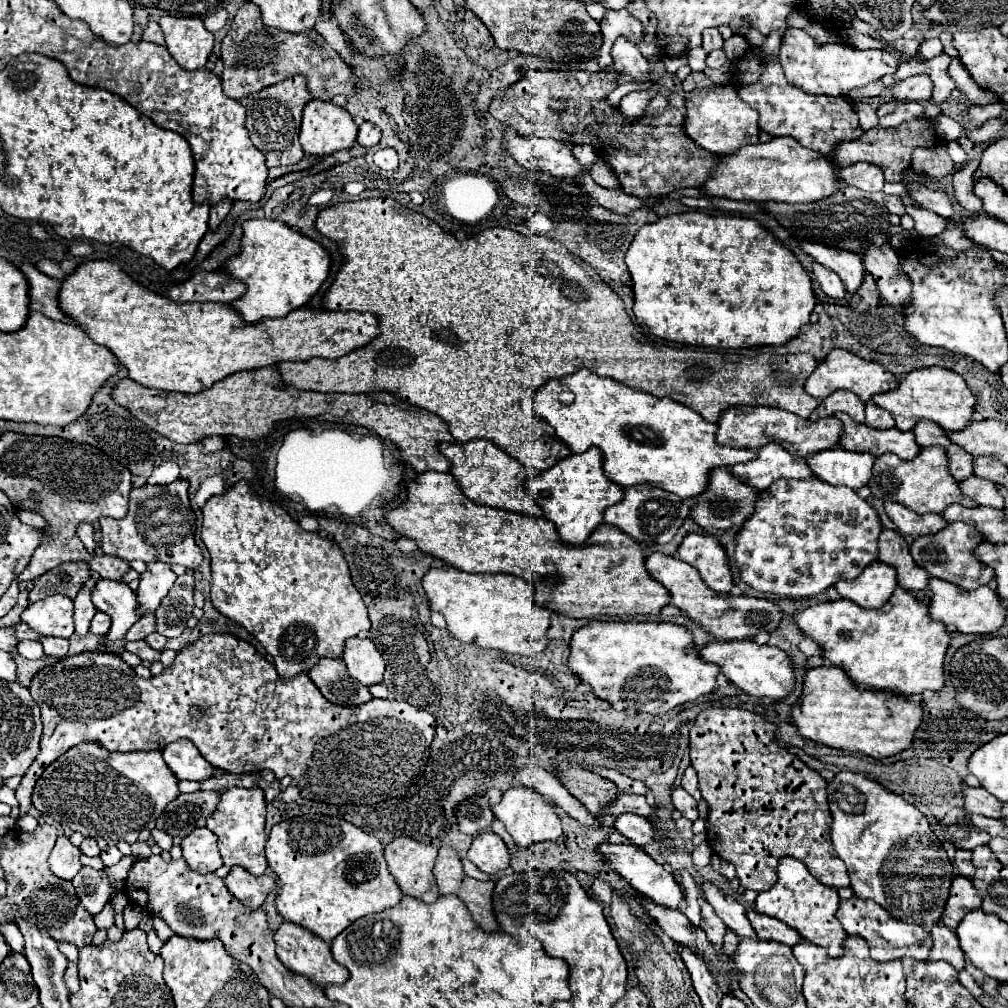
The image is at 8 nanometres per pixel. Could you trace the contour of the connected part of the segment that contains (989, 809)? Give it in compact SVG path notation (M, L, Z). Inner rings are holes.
M964 786L964 810L970 814L980 814L988 818L1002 818L1002 804L984 788Z

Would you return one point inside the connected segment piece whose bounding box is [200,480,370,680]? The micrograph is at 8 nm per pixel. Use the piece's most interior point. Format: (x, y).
(291, 589)

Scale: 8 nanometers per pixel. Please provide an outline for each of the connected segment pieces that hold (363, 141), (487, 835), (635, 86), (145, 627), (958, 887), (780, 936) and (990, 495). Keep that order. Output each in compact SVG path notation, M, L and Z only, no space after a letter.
M364 122L364 124L360 124L360 130L358 130L358 144L360 146L376 146L378 142L380 142L380 128L378 126L374 126L374 124L370 124L370 122Z
M480 832L466 856L478 866L478 870L486 874L498 874L510 866L508 848L504 840L494 832Z
M656 81L626 82L620 84L608 97L606 102L612 107L618 107L621 99L630 92L649 89Z
M144 614L128 632L126 632L126 640L142 640L144 636L148 636L150 632L154 632L154 614Z
M956 876L952 880L950 896L946 900L946 910L942 914L942 924L950 930L956 930L958 924L962 922L962 918L972 910L978 910L980 904L982 904L982 898L978 896L972 882L964 876Z
M748 908L746 916L748 916L748 920L750 920L750 924L760 940L776 940L776 942L782 942L788 946L800 942L798 932L794 932L790 926L786 926L784 922L780 922L776 918L758 914L754 908Z
M972 476L972 478L964 480L964 482L960 482L960 488L962 488L962 492L964 492L968 498L976 500L980 506L1004 508L1004 498L1000 496L998 486L992 484L990 480Z

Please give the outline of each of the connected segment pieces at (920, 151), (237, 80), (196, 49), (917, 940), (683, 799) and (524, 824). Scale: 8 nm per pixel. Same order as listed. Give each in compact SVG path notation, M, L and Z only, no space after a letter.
M940 142L934 148L916 148L914 150L914 172L928 172L928 178L944 178L954 168L954 162L950 160L946 152L946 144Z
M246 2L240 6L232 26L222 40L222 90L228 98L240 100L268 84L280 82L288 76L304 72L308 76L308 88L312 88L314 98L330 100L336 94L350 96L354 92L354 74L352 68L338 56L334 48L326 44L326 40L316 32L302 32L302 34L284 34L276 32L260 20L260 10L256 4Z
M164 16L160 18L160 28L164 32L168 52L182 68L186 70L204 68L212 52L214 34L204 28L200 18Z
M856 896L850 900L840 902L840 910L836 914L842 928L848 934L862 936L870 946L870 956L876 962L888 962L888 960L900 960L904 956L916 958L916 960L928 960L930 948L932 948L932 936L924 926L910 926L906 922L900 922L892 918L880 904L872 900L858 900Z
M682 786L672 790L672 804L674 804L674 808L678 812L682 812L684 818L688 818L692 822L698 818L698 804L696 804L696 800Z
M514 786L508 788L498 804L492 806L492 812L502 824L506 826L506 832L514 838L516 844L520 846L530 846L534 842L544 842L544 840L556 840L562 834L562 824L560 816L556 814L554 806L542 798L542 794L530 786Z

